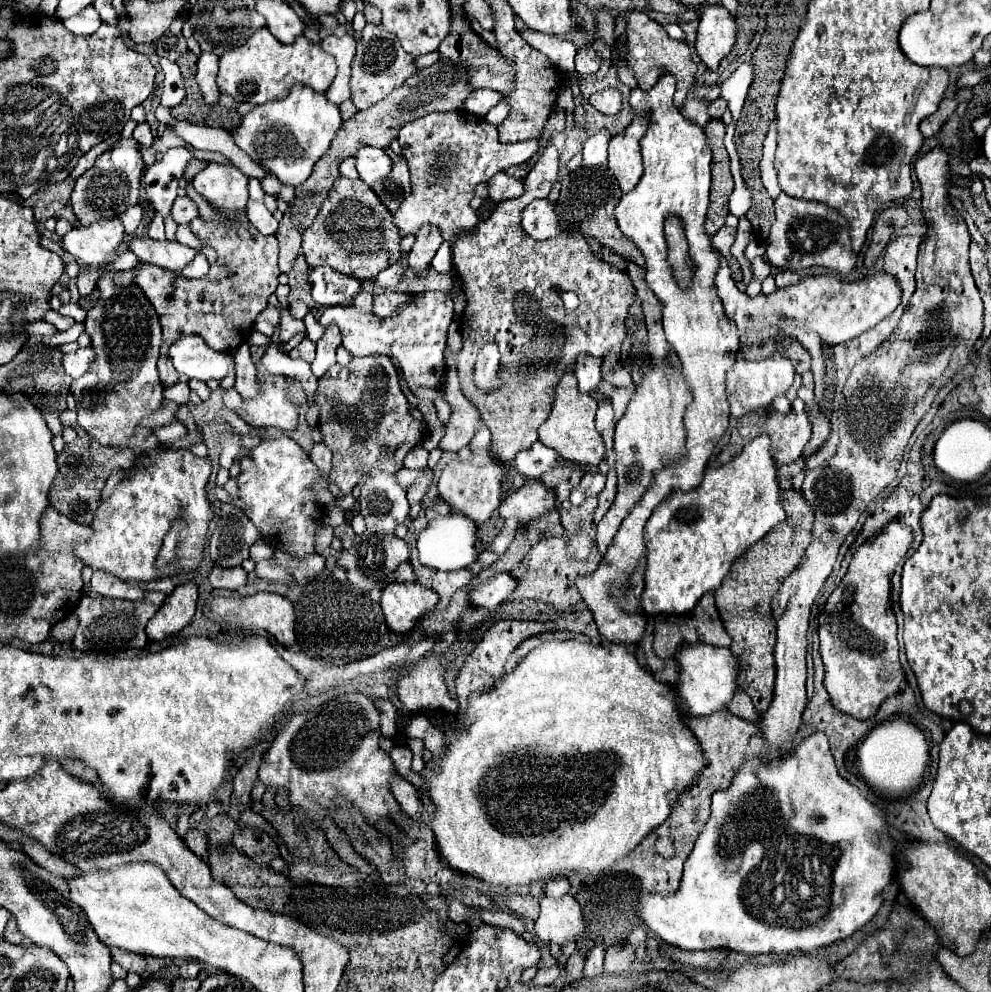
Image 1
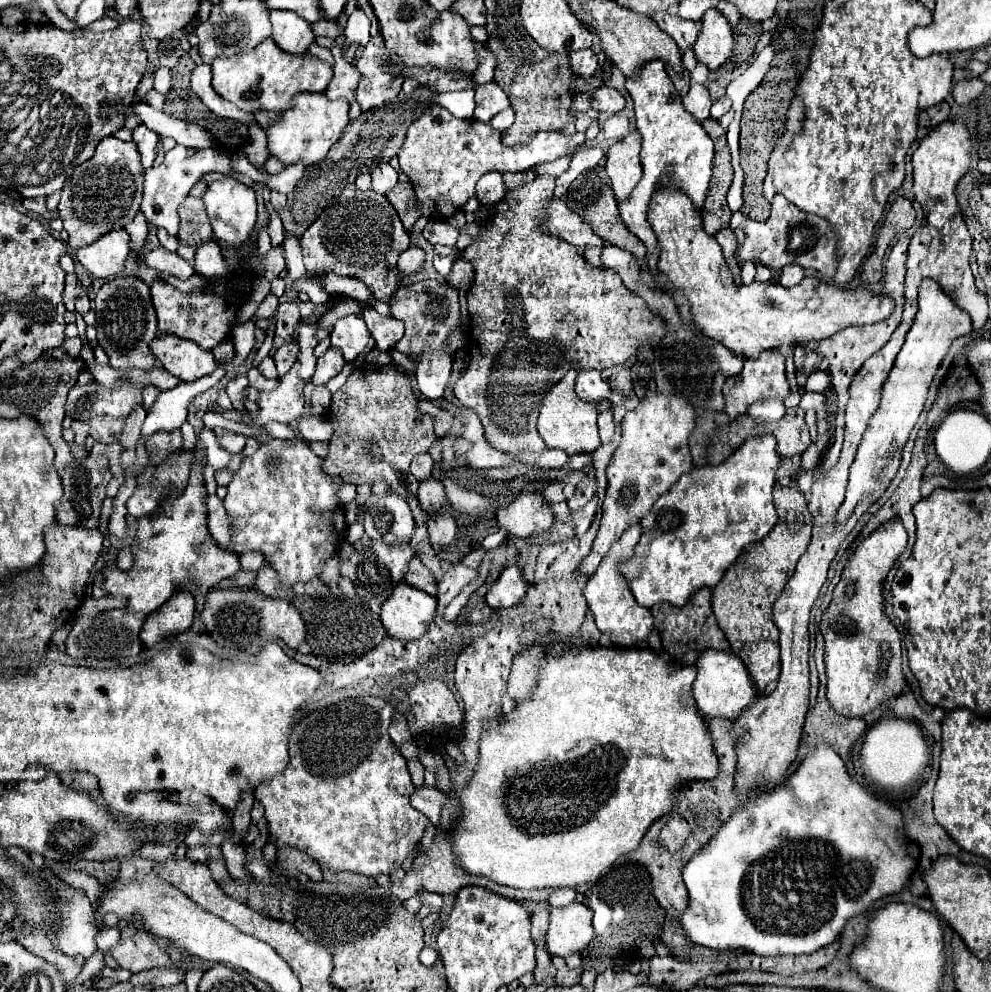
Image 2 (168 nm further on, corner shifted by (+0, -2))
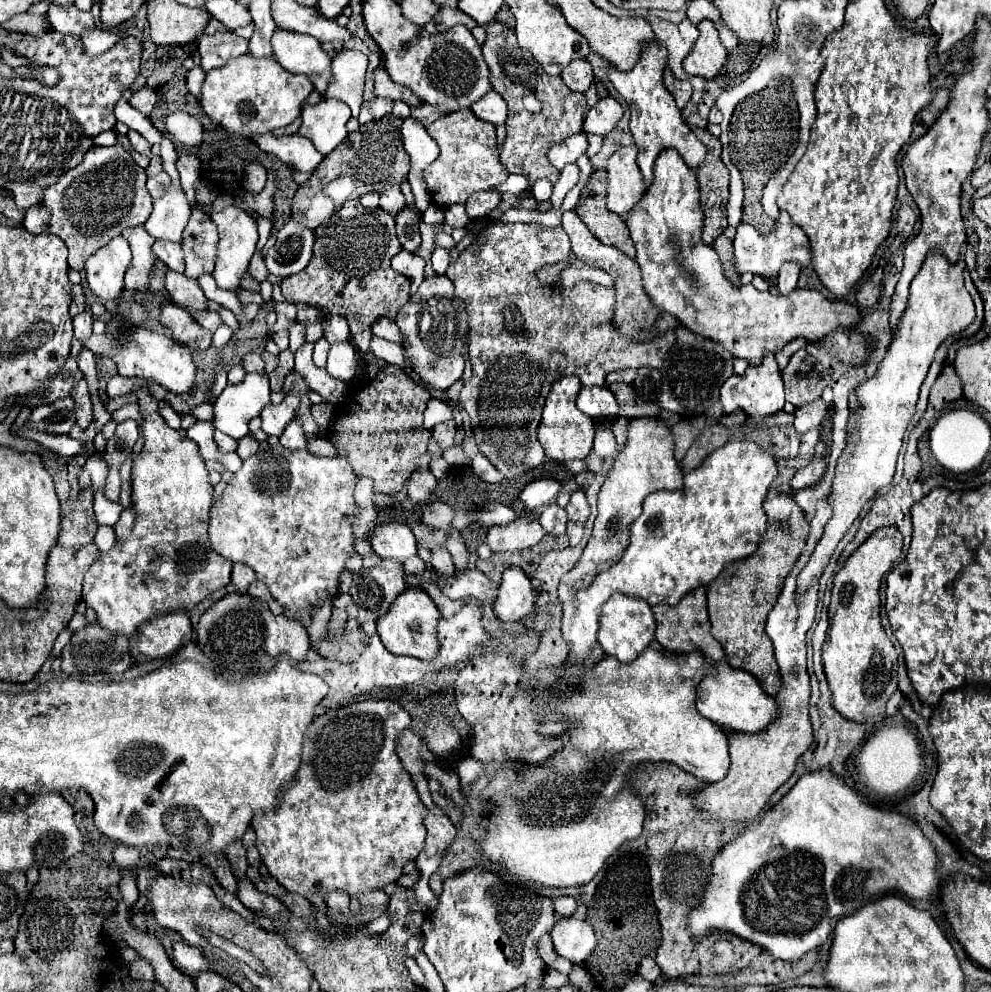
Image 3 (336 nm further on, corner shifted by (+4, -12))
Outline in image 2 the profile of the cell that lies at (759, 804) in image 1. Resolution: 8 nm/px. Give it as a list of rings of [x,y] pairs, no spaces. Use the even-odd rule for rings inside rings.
[[[821,744],[813,752],[807,754],[807,758],[801,762],[797,772],[791,774],[785,780],[785,784],[771,788],[767,792],[761,792],[759,796],[755,796],[755,800],[749,800],[747,814],[745,814],[745,808],[735,808],[731,818],[719,828],[719,832],[709,840],[709,844],[687,862],[687,866],[683,868],[683,880],[689,890],[689,904],[681,916],[681,926],[691,942],[713,948],[713,950],[743,948],[743,950],[759,954],[759,956],[811,954],[817,948],[831,944],[839,936],[839,932],[843,930],[843,926],[849,918],[853,918],[855,914],[867,912],[873,906],[873,902],[877,902],[879,898],[885,898],[893,892],[901,892],[909,884],[917,862],[907,854],[905,840],[907,838],[905,838],[905,830],[903,830],[901,810],[893,808],[885,800],[877,800],[875,796],[867,794],[865,788],[859,786],[847,774],[847,768],[845,768],[843,760],[839,758],[839,754],[833,752],[833,748],[829,748],[827,744]]]

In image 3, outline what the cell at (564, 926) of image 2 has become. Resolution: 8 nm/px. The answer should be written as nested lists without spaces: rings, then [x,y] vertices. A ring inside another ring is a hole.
[[[575,916],[557,918],[551,930],[555,952],[573,964],[581,964],[595,948],[593,928]]]

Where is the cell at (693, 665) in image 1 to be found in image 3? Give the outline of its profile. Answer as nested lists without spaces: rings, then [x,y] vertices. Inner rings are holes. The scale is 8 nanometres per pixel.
[[[719,662],[709,670],[709,674],[703,676],[697,686],[697,710],[703,718],[709,718],[729,732],[755,734],[765,730],[765,726],[775,718],[777,704],[773,696],[767,696],[761,690],[755,676],[745,670],[735,670],[727,662]]]

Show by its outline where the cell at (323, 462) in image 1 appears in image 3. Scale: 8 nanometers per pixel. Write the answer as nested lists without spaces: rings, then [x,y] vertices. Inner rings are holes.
[[[315,438],[315,440],[311,440],[309,442],[309,446],[307,446],[307,450],[313,454],[313,456],[335,456],[337,452],[335,452],[335,448],[333,448],[333,444],[331,442],[327,442],[325,438]]]

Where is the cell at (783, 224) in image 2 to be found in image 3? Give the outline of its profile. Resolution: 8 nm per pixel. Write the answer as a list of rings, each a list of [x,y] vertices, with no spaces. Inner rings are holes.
[[[785,210],[781,212],[781,218],[775,222],[775,228],[769,234],[759,234],[751,224],[739,224],[733,246],[735,246],[735,268],[739,272],[751,272],[751,274],[763,276],[767,280],[777,278],[777,272],[779,272],[781,264],[785,264],[785,262],[797,262],[799,266],[807,268],[807,266],[811,266],[811,258],[813,258],[809,238],[789,218],[789,214]]]

